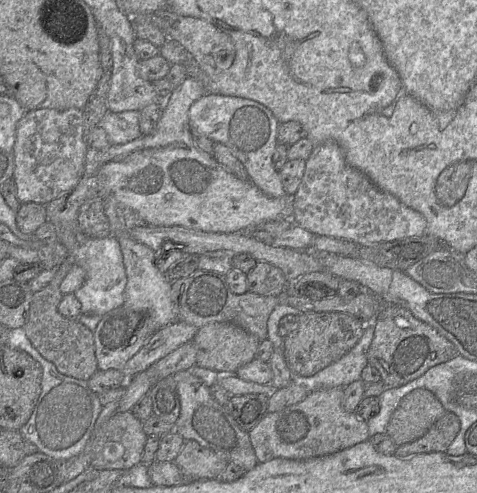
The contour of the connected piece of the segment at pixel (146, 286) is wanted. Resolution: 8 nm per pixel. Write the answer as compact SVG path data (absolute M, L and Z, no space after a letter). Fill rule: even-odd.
M128 232L114 236L118 238L121 246L123 263L127 275L123 305L152 319L157 324L157 329L163 328L178 320L177 308L172 299L172 283L156 267L156 252L148 246L134 240L129 236Z

